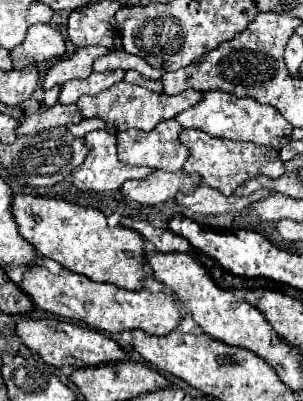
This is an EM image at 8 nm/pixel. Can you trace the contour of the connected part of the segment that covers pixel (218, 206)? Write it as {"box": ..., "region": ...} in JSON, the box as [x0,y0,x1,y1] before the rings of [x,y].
{"box":[175,186,269,214],"region":[[[197,186],[191,194],[177,194],[175,202],[183,204],[185,208],[189,208],[191,212],[197,214],[227,214],[227,212],[239,212],[243,208],[247,208],[251,202],[261,200],[265,196],[269,196],[269,190],[257,190],[249,196],[223,196],[219,194],[219,190],[213,190],[209,186]]]}

